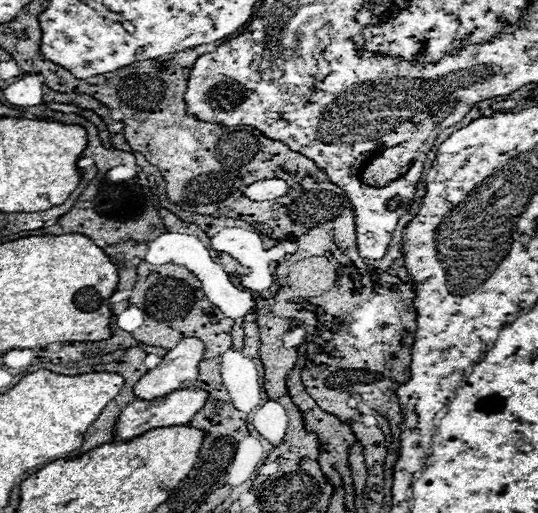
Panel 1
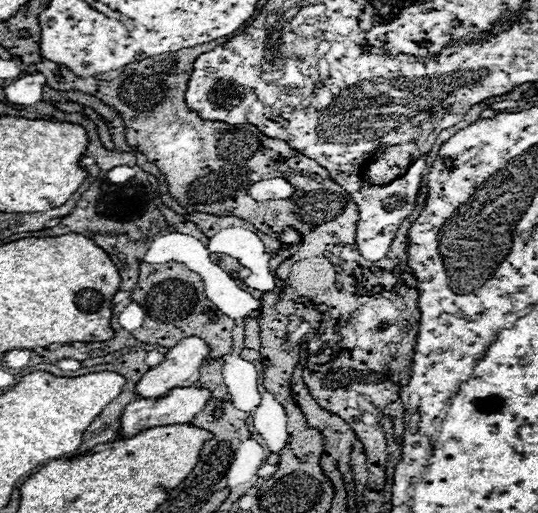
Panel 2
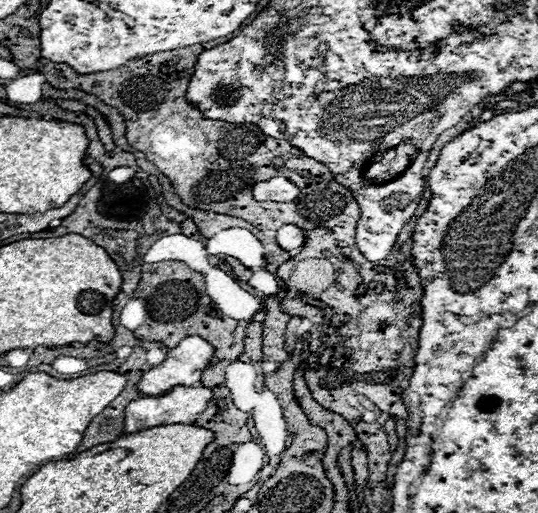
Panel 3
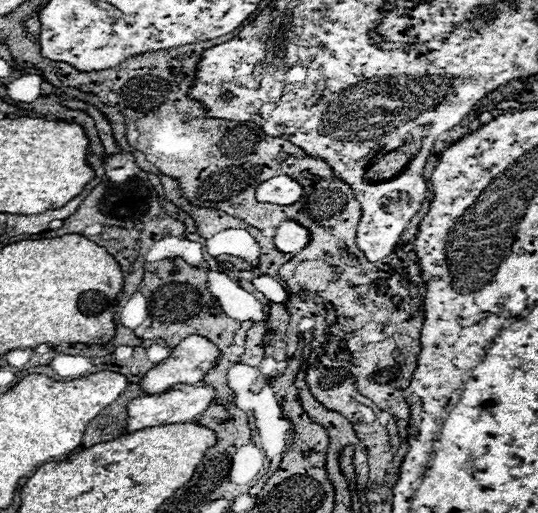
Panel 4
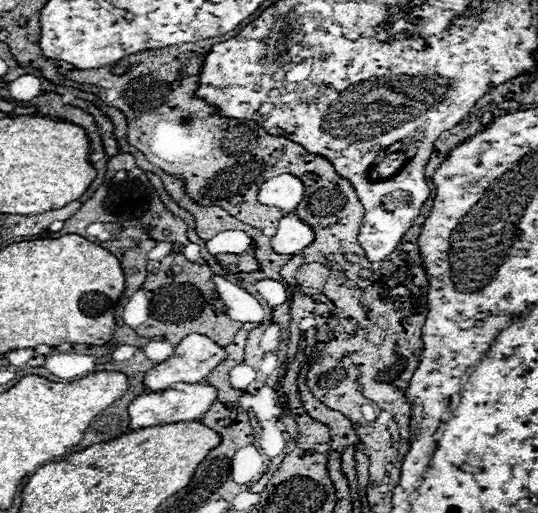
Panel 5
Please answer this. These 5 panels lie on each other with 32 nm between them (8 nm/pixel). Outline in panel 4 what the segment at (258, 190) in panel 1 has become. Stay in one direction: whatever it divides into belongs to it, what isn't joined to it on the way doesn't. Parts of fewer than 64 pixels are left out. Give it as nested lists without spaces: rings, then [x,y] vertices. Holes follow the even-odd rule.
[[[286,174],[262,182],[256,190],[256,200],[258,202],[290,206],[290,204],[298,202],[300,198],[302,198],[302,186]]]

